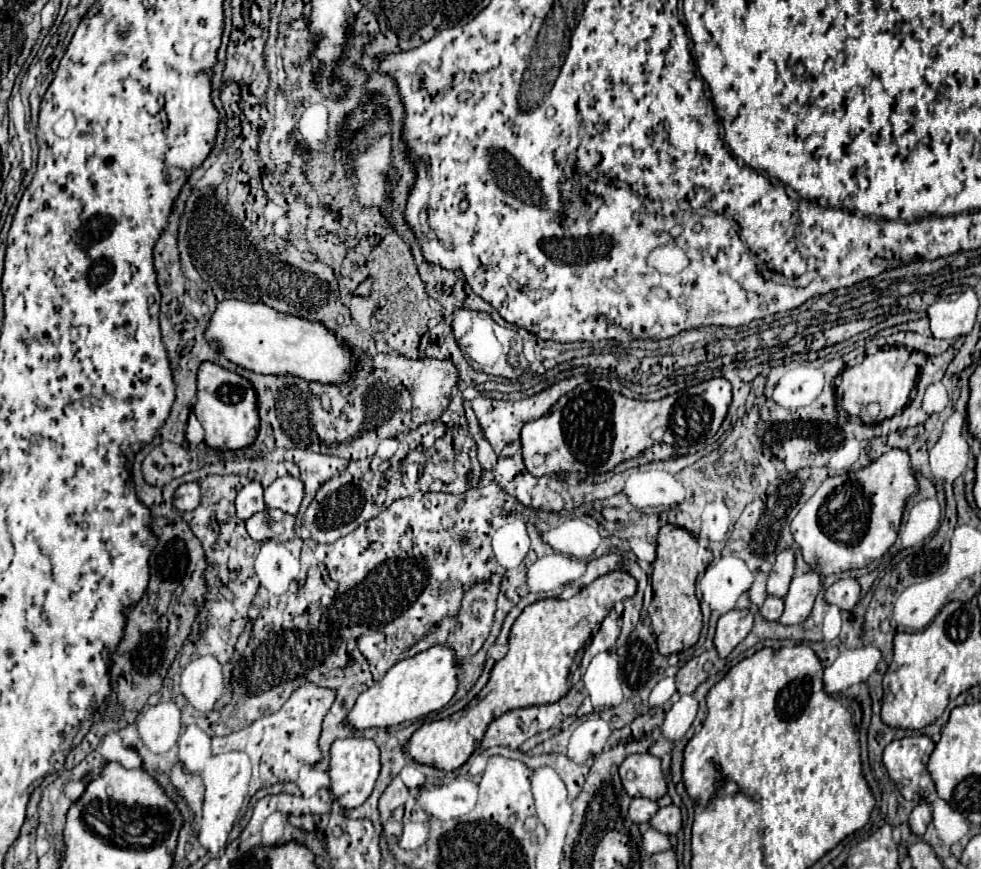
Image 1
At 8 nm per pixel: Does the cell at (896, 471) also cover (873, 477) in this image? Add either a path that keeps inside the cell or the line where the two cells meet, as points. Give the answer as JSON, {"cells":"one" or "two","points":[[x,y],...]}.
{"cells":"one","points":[[897,468]]}

